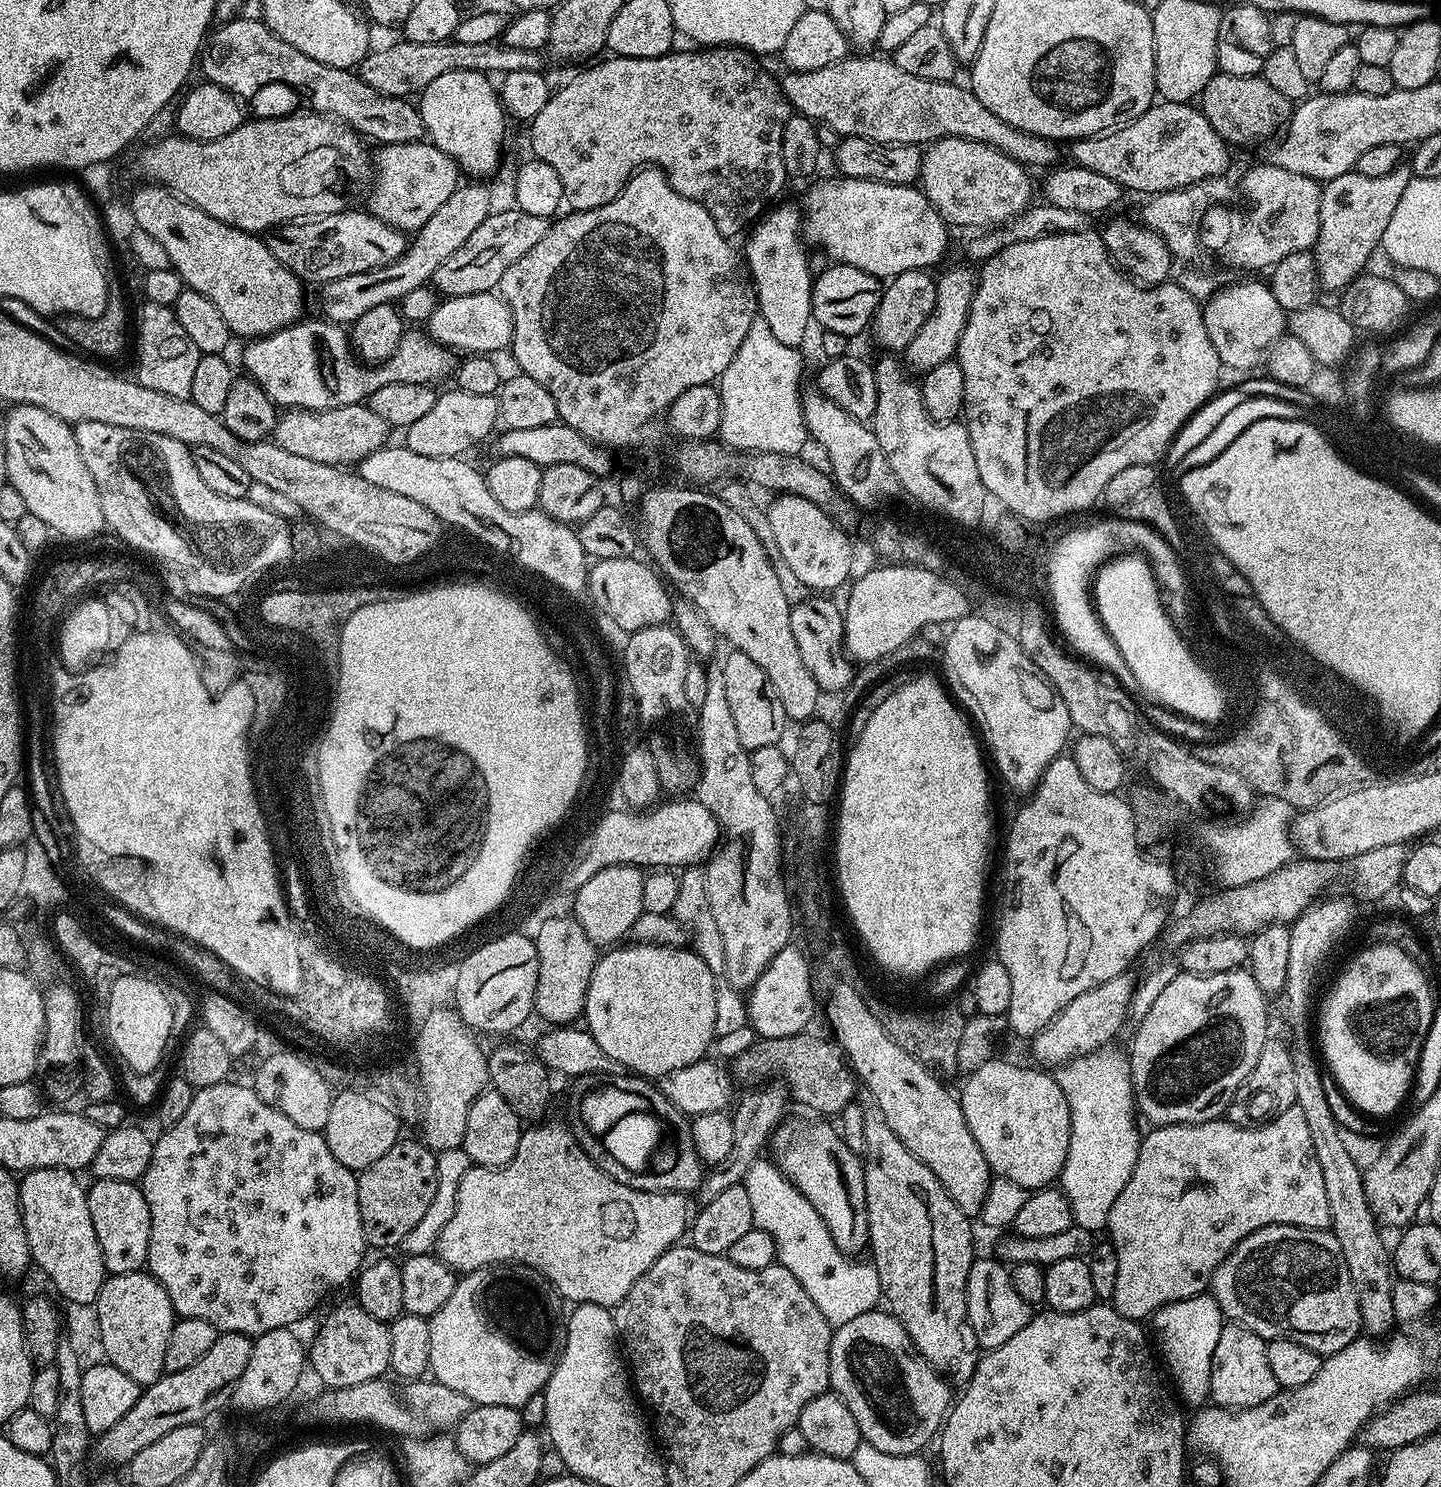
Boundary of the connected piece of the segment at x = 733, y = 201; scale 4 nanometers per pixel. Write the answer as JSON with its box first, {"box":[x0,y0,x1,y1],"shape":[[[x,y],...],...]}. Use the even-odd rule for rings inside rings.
{"box":[530,46,790,238],"shape":[[[708,46],[703,50],[692,50],[696,52],[679,52],[679,50],[673,50],[668,53],[667,56],[659,56],[658,58],[626,58],[625,56],[612,56],[607,58],[608,60],[601,59],[599,62],[591,63],[589,66],[584,66],[580,73],[569,82],[565,88],[557,87],[552,93],[552,97],[546,102],[546,106],[542,106],[542,111],[530,121],[530,128],[532,128],[532,152],[531,155],[537,160],[546,162],[546,166],[554,166],[554,171],[558,174],[558,178],[562,178],[562,190],[564,191],[564,204],[573,212],[585,212],[586,210],[594,210],[598,206],[606,206],[606,202],[610,202],[614,199],[620,191],[626,186],[626,182],[631,178],[634,172],[639,172],[641,168],[645,166],[655,166],[669,177],[672,182],[672,188],[678,190],[678,194],[682,194],[686,198],[690,198],[694,202],[703,204],[705,210],[710,214],[710,218],[714,218],[714,226],[718,226],[718,230],[721,234],[729,238],[736,238],[736,235],[740,231],[747,229],[749,225],[753,223],[775,201],[775,196],[783,190],[784,184],[788,180],[786,170],[782,166],[782,130],[786,126],[788,117],[790,115],[790,105],[788,99],[784,97],[784,93],[781,92],[777,79],[773,78],[756,65],[757,57],[753,53],[742,49],[733,48],[731,46]]]}

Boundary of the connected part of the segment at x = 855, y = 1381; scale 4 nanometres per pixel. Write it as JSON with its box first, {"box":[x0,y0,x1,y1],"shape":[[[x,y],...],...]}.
{"box":[831,1310,950,1456],"shape":[[[873,1310],[850,1318],[832,1333],[831,1391],[854,1414],[863,1443],[885,1454],[915,1456],[937,1439],[950,1407],[950,1384],[926,1362],[891,1311]]]}

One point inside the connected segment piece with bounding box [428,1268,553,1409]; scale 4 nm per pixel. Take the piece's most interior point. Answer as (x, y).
(466, 1354)

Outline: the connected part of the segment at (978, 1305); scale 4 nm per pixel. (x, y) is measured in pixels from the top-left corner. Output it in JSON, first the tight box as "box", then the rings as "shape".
{"box":[966,1259,1034,1350],"shape":[[[973,1259],[966,1286],[966,1302],[968,1303],[968,1321],[974,1330],[974,1338],[981,1349],[991,1350],[1002,1346],[1002,1342],[1010,1342],[1022,1326],[1031,1322],[1034,1315],[1033,1305],[1022,1302],[1021,1296],[1014,1290],[1014,1282],[1010,1282],[1010,1271],[999,1259]]]}

